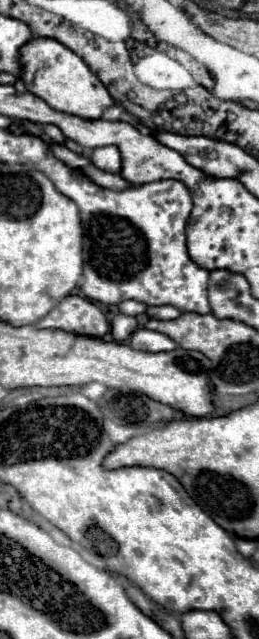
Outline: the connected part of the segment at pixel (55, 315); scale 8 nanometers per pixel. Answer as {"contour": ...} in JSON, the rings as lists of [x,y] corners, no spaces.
{"contour":[[[68,295],[36,323],[38,329],[62,329],[66,333],[102,339],[110,333],[106,315],[90,299],[82,295]]]}

